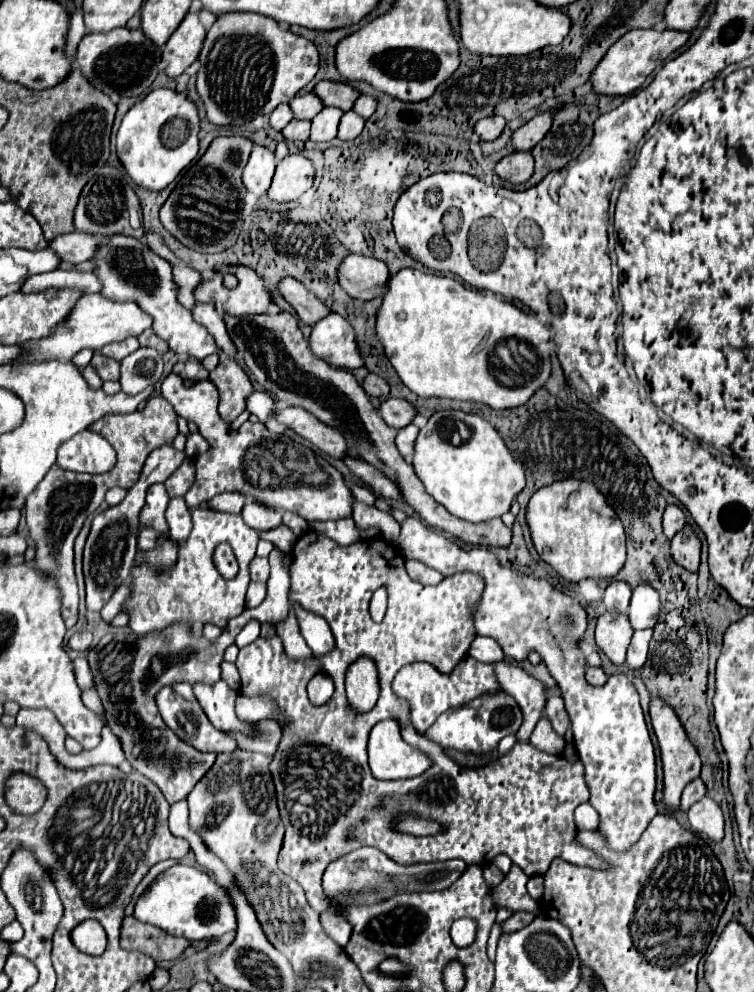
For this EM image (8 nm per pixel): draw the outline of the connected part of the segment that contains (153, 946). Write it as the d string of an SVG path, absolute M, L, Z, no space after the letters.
M134 916L124 918L122 934L120 934L120 946L124 950L140 950L152 956L156 962L162 962L162 960L180 958L190 944L192 944L190 940L168 934L152 924L144 924Z

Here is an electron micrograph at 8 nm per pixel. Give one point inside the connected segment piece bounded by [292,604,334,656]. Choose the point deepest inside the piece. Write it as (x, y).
(314, 629)

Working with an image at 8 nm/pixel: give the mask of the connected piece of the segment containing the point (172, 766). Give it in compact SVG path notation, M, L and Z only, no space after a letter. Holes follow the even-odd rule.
M274 548L268 556L270 560L270 578L268 578L268 598L258 608L246 608L240 616L232 618L230 624L222 630L222 634L210 642L202 634L194 634L190 626L184 622L174 622L160 634L148 634L148 636L136 636L136 642L124 642L112 640L102 648L90 648L88 650L88 664L90 672L94 676L96 692L104 704L104 718L108 722L108 728L114 732L114 736L120 740L126 760L132 764L132 768L144 776L148 776L166 796L170 804L186 800L196 782L212 768L216 754L214 752L198 752L196 748L182 742L166 724L156 708L154 694L162 686L170 686L172 682L216 682L220 680L220 664L224 660L224 650L234 644L234 638L238 632L246 626L250 620L258 622L270 622L276 624L284 612L290 608L288 600L288 588L290 588L290 576L288 568L284 564L286 552L280 548ZM118 712L124 712L124 716L132 714L136 718L134 728L126 728L118 720Z

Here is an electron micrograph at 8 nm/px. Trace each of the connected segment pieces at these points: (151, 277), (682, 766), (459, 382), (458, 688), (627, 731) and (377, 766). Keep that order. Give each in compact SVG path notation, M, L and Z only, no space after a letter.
M112 236L98 248L96 264L96 276L102 282L102 294L116 302L136 302L154 318L152 328L162 340L168 342L170 350L174 350L176 354L194 356L198 360L204 360L210 354L220 354L220 348L216 346L208 330L192 320L190 310L186 310L176 300L178 288L172 282L172 266L166 260L160 260L160 256L156 256L144 244L144 240L136 240L130 236Z
M652 696L650 700L650 718L652 718L652 728L658 738L660 746L660 758L662 758L662 768L664 768L664 802L666 806L678 808L680 806L680 794L688 782L692 782L696 776L700 776L700 756L696 746L690 742L686 736L686 730L682 722L678 720L674 708L666 704L660 696Z
M400 270L390 278L388 294L382 298L376 334L384 344L386 356L396 374L414 394L426 398L450 398L488 404L494 410L524 406L540 390L552 372L550 334L534 316L506 302L500 294L466 288L460 280L426 274L422 270Z
M472 656L464 658L464 662L458 664L456 672L444 676L440 672L436 672L436 668L432 668L432 664L428 662L414 662L404 666L394 682L392 682L394 692L410 702L410 716L412 716L412 724L416 730L426 732L440 714L444 714L450 708L462 706L466 702L470 702L472 698L478 698L482 694L496 694L500 692L500 682L496 680L496 672L492 664L484 664L474 660Z
M408 516L400 526L402 534L398 538L398 550L406 560L422 560L444 576L460 570L484 576L486 594L482 596L476 612L476 630L480 636L494 638L502 652L516 662L526 660L530 652L540 654L562 690L562 698L572 720L576 754L586 768L586 782L592 794L590 804L600 814L598 830L604 832L612 850L626 852L658 814L654 802L656 756L638 692L628 676L623 673L613 675L601 687L590 686L584 678L586 658L578 648L588 626L584 606L576 598L556 590L544 578L512 572L486 548L462 550L448 538L430 530L422 520Z
M388 718L374 726L368 742L370 768L376 778L400 780L424 774L432 760L418 748L408 746L398 730L398 722Z

